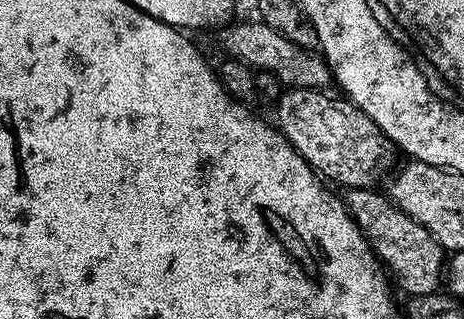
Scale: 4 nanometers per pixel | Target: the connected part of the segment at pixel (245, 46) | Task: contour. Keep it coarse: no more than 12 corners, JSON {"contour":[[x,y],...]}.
{"contour":[[266,23],[220,32],[228,58],[273,74],[286,88],[328,88],[316,50]]}

